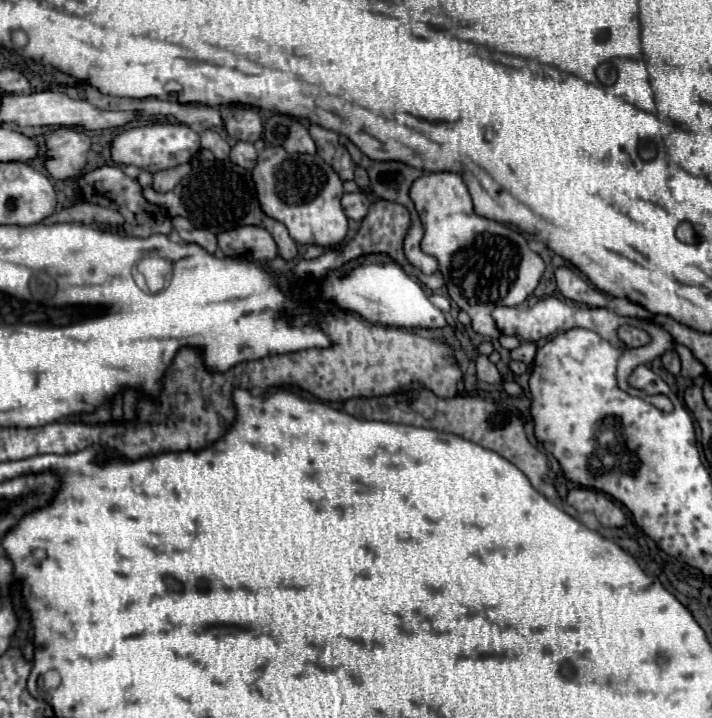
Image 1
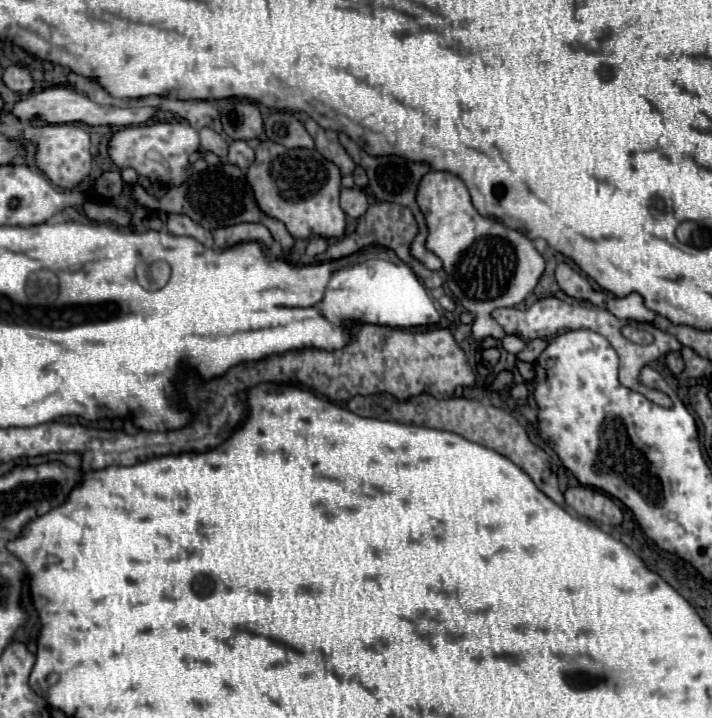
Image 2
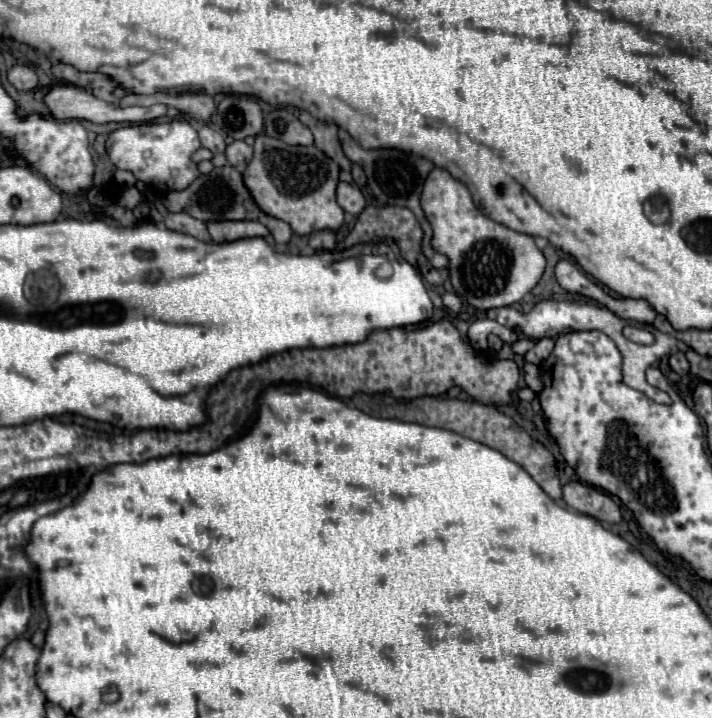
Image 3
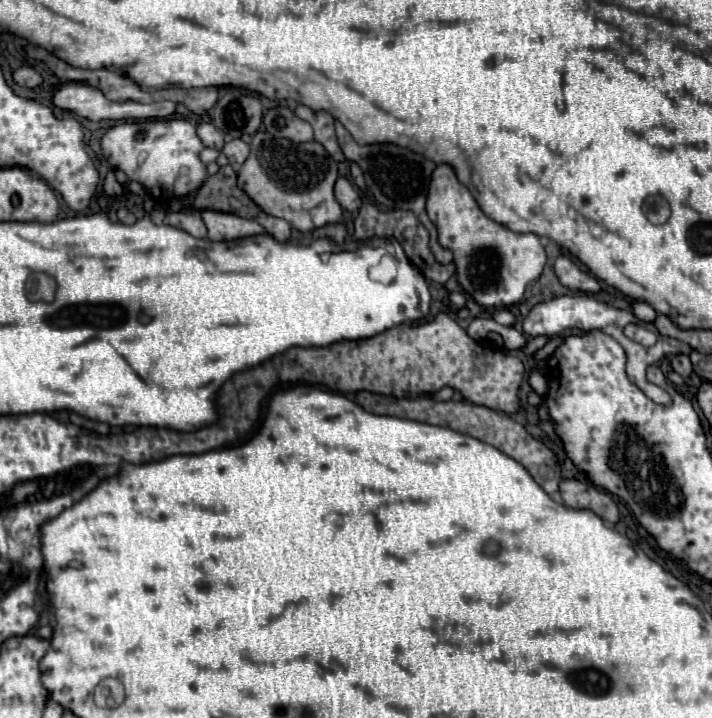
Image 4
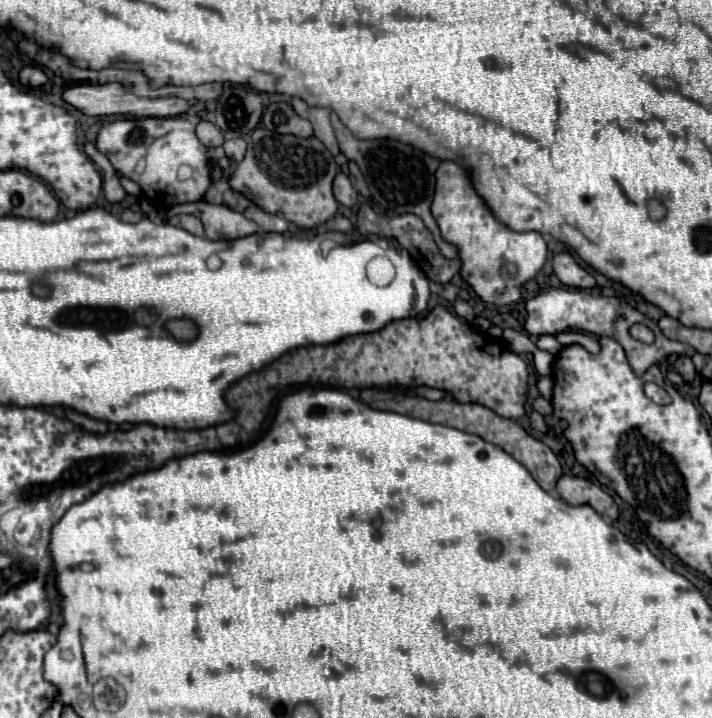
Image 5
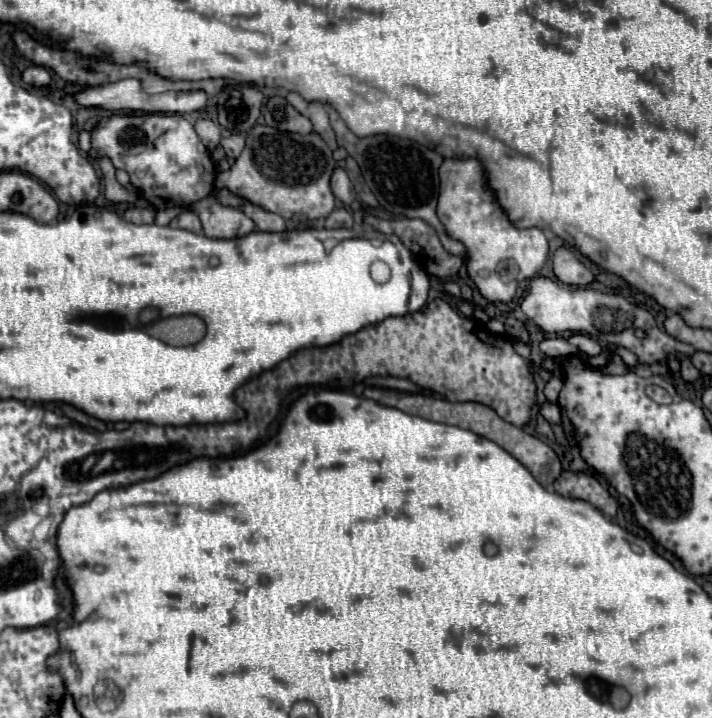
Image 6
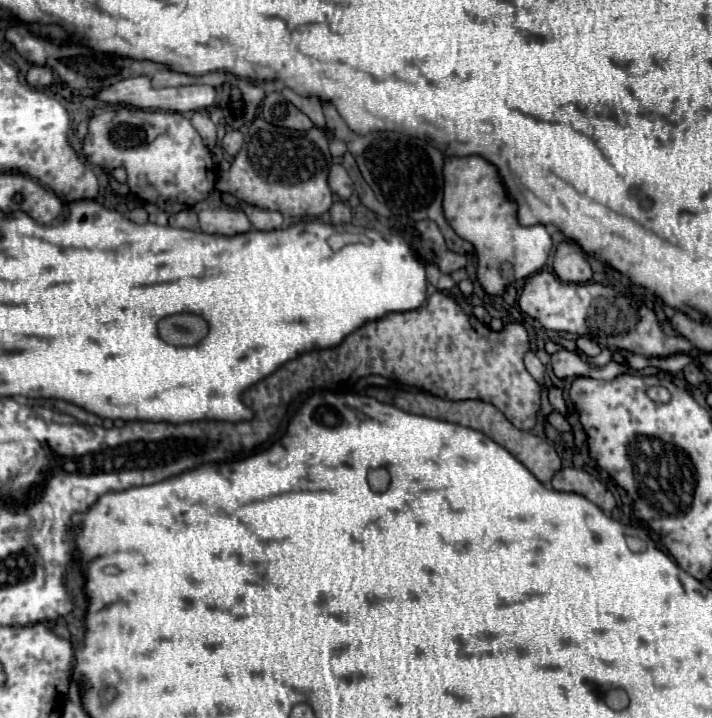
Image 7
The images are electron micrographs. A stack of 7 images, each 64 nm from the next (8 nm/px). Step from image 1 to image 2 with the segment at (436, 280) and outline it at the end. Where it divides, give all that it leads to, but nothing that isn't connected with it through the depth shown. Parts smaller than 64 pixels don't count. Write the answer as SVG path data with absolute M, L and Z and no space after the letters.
M376 202L376 204L372 204L372 206L368 208L368 212L358 220L358 226L356 226L356 232L354 232L354 234L350 234L350 236L344 238L344 240L332 242L332 244L328 246L324 260L338 260L338 258L350 256L350 254L354 254L354 252L358 252L358 250L362 250L362 248L366 248L366 246L384 246L384 248L394 250L396 256L398 256L404 264L408 264L408 266L414 270L414 274L424 280L424 284L426 284L428 288L438 288L438 286L442 286L442 282L444 282L444 272L442 272L442 270L440 270L440 272L428 272L428 270L426 270L420 262L416 262L416 260L410 256L410 252L408 252L408 246L410 246L410 242L414 240L416 232L418 232L416 220L414 220L412 212L410 212L406 206L392 204L392 202Z

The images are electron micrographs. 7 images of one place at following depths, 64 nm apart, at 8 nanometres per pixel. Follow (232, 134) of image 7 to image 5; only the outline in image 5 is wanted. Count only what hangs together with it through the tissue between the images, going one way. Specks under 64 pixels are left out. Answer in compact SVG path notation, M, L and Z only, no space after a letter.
M232 138L224 142L224 152L232 162L240 162L246 154L246 142L242 138Z

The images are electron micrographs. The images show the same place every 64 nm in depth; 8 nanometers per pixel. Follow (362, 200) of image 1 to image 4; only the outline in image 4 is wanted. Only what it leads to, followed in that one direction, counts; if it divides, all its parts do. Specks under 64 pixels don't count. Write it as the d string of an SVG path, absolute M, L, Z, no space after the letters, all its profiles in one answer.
M338 178L338 182L336 182L336 200L348 212L356 212L362 206L362 198L360 198L358 188L346 178Z

